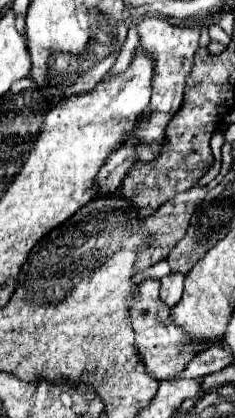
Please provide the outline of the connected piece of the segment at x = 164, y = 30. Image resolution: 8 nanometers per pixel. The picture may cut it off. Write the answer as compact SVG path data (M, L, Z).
M151 16L151 18L143 18L137 26L139 36L141 36L141 46L153 54L155 58L155 78L153 78L153 96L151 96L151 104L147 106L147 110L143 112L141 120L139 120L139 128L143 130L151 130L149 132L149 144L139 144L139 154L137 160L151 160L159 154L159 142L163 140L163 130L167 126L167 122L179 112L181 102L183 102L183 94L185 94L185 80L191 74L193 68L193 56L199 50L199 36L201 36L201 28L199 26L173 26L169 22L165 22L163 18Z

